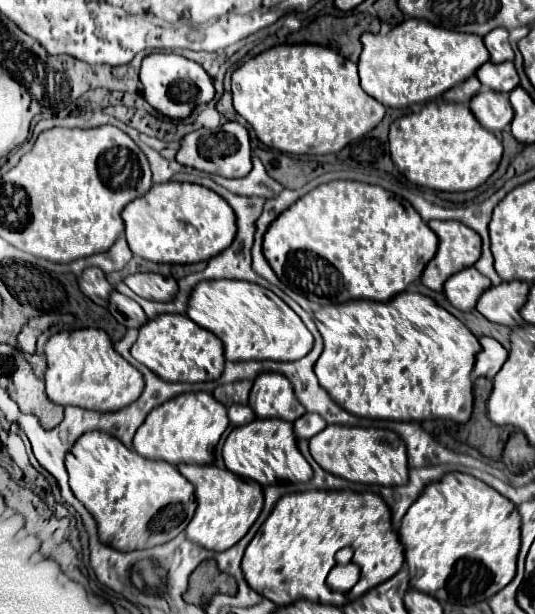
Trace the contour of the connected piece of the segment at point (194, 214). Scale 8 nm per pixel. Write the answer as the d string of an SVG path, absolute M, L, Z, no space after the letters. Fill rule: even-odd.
M169 181L153 185L121 211L121 219L133 255L155 263L209 261L221 249L229 247L237 233L233 209L217 193L193 183Z

